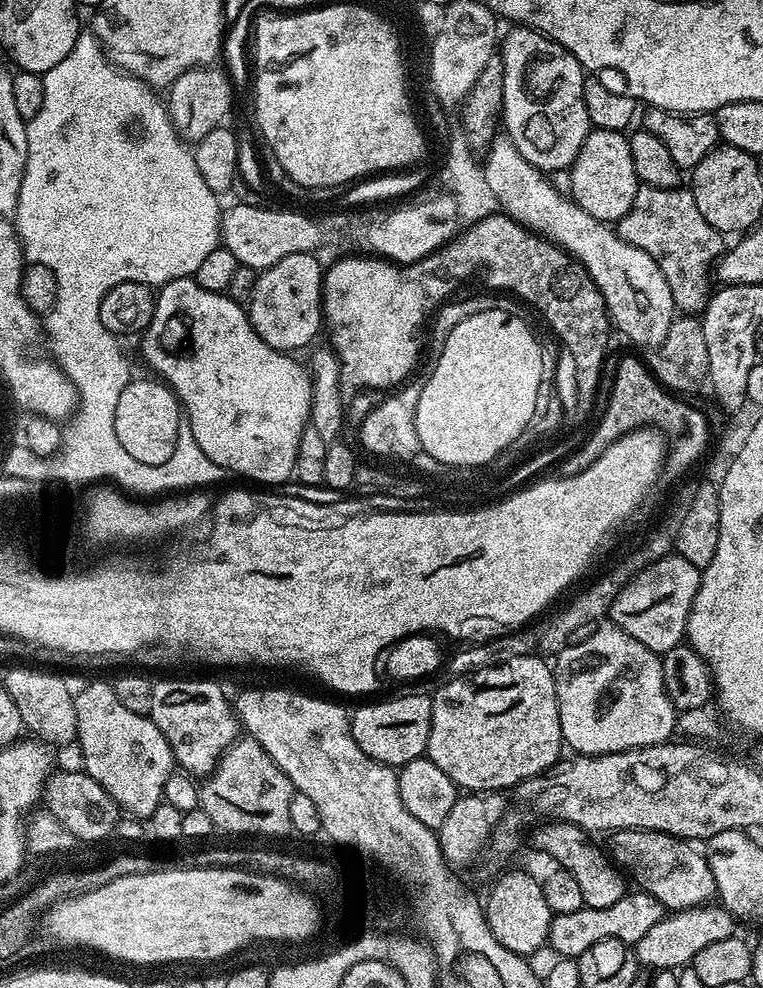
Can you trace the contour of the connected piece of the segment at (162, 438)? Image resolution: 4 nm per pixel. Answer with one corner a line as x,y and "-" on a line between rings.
129,379
122,390
122,398
118,398
118,410
114,410
114,434
118,434
118,442
122,442
122,450
138,458
138,462
146,462
150,466
167,464
171,460
178,441
182,436
182,405
175,392
159,379

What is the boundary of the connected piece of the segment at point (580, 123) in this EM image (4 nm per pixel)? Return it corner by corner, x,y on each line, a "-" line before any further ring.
523,26
513,27
508,37
503,37
502,47
498,55
504,63
504,124
506,135
512,139
512,144
526,162
539,168
545,174
553,174
564,169
571,169
578,158
582,146
586,142
590,131
586,102
584,101
584,82
586,70
576,61
574,54
570,54
558,42
543,36
534,28

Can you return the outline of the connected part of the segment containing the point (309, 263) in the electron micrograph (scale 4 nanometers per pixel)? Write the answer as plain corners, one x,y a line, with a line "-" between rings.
310,252
290,254
256,277
246,311
258,338
279,352
295,353
295,348
306,347
319,334
320,328
322,332
325,269
322,264
320,268
318,257

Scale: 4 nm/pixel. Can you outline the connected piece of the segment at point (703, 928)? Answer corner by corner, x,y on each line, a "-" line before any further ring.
712,902
699,907
685,908
683,911
673,911
656,923
650,930
650,934
646,934
646,938
642,938
635,944
637,961
641,965
649,964
652,970
683,969
691,965
696,956
702,954
702,950
737,935
736,925
738,920
731,912

